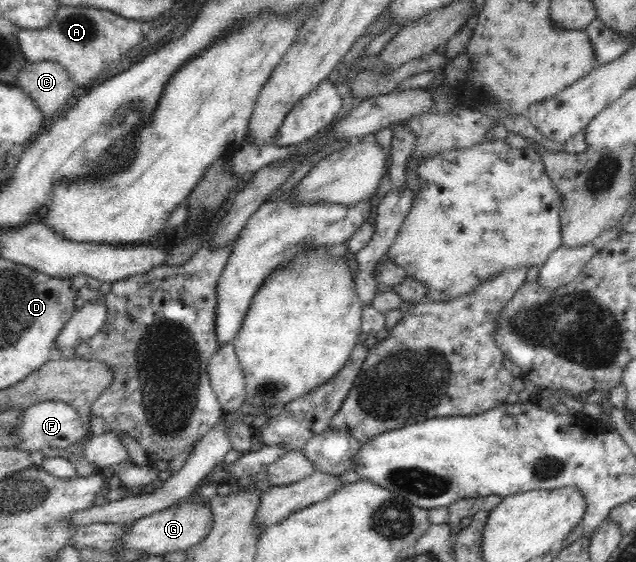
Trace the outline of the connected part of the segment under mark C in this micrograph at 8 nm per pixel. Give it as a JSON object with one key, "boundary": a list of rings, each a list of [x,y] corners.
{"boundary":[[[53,61],[27,63],[20,71],[16,80],[19,88],[23,89],[41,110],[43,116],[55,116],[65,102],[73,94],[74,82],[69,78],[67,71]]]}

